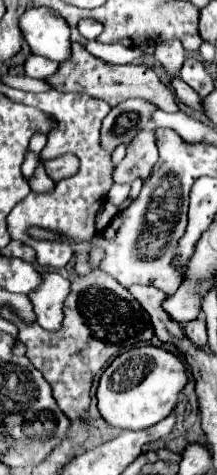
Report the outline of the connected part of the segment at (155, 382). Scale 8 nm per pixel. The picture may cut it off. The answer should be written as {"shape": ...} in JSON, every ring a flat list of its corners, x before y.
{"shape":[[155,346,133,348,117,356,103,372,97,388,99,412,103,420,115,428,145,430,173,412,185,384,187,374,183,358]]}

